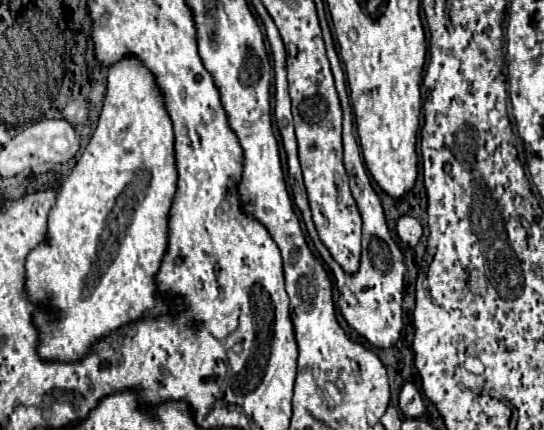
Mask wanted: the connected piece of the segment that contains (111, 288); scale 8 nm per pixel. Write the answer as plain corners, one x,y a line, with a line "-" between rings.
120,59
118,63
112,63
108,67
108,91
106,91
106,99
104,99
104,109
98,119
98,127
96,127
86,151
82,153
80,161
72,169
68,181
64,181
54,207
50,209
46,239
38,247
34,247
34,251
30,251
30,255
26,257
26,263
24,263
26,295
28,295
30,303
36,307
32,313
32,323
34,323
34,327
38,327
40,359
46,359
46,361
62,359
62,363
70,363
70,359
82,359
82,355
86,355
86,351
90,351
90,343
94,343
94,339
102,339
102,335
110,335
110,331
114,331
114,327
122,327
122,323
130,323
130,319
156,317
166,314
168,311
176,312
185,309
185,305
180,302
175,306
169,306
164,304
168,302
155,296
158,291
154,277
158,273
158,267
162,265
162,255
166,255
166,243
168,243
166,219
170,219
170,203
174,199
176,175
178,175
176,159
174,159
174,125
172,125
168,111
164,109
164,97
156,89
158,87
156,87
154,75
146,67
142,67
140,59

